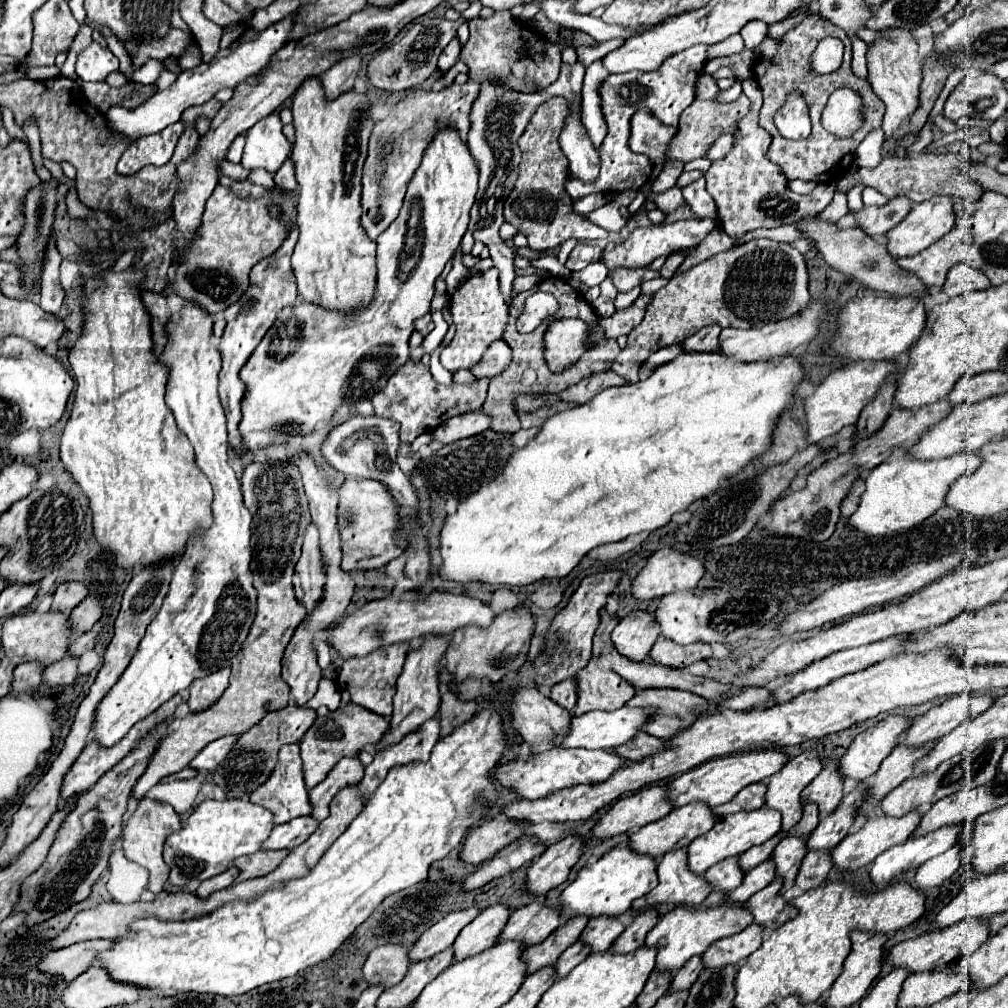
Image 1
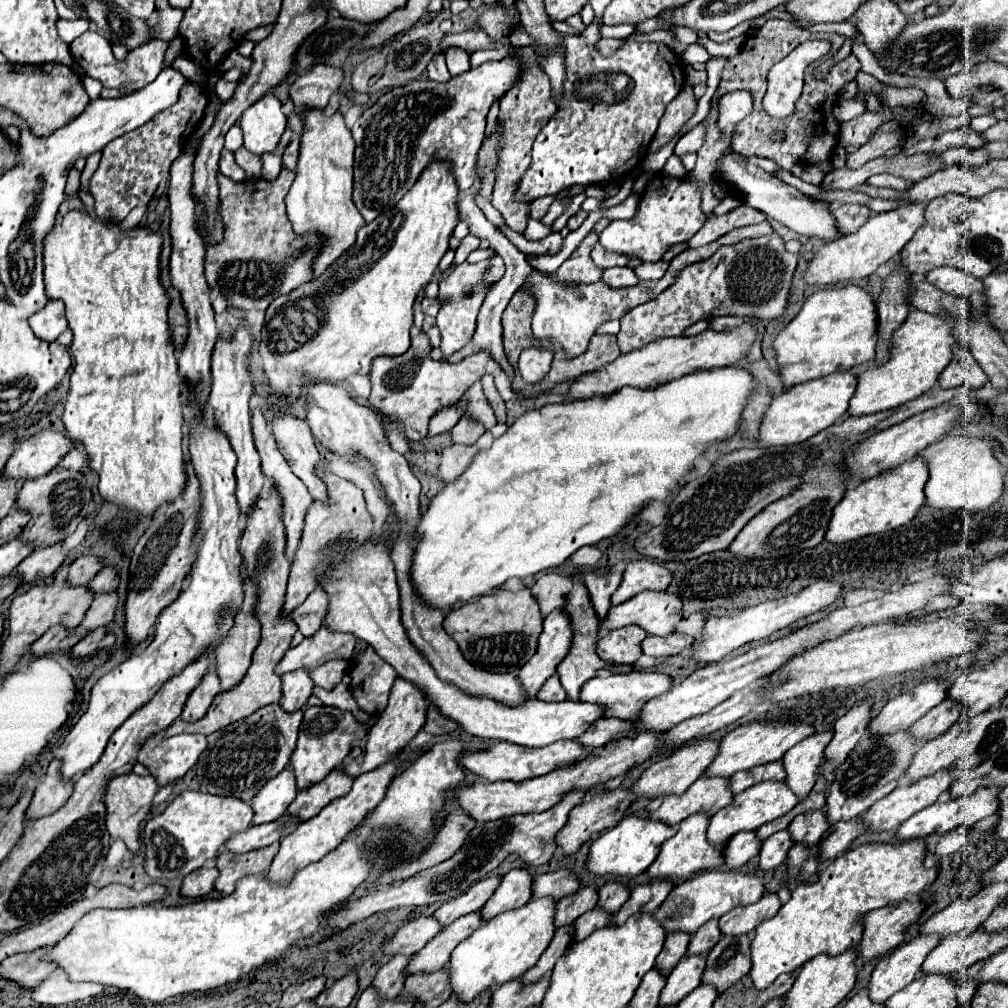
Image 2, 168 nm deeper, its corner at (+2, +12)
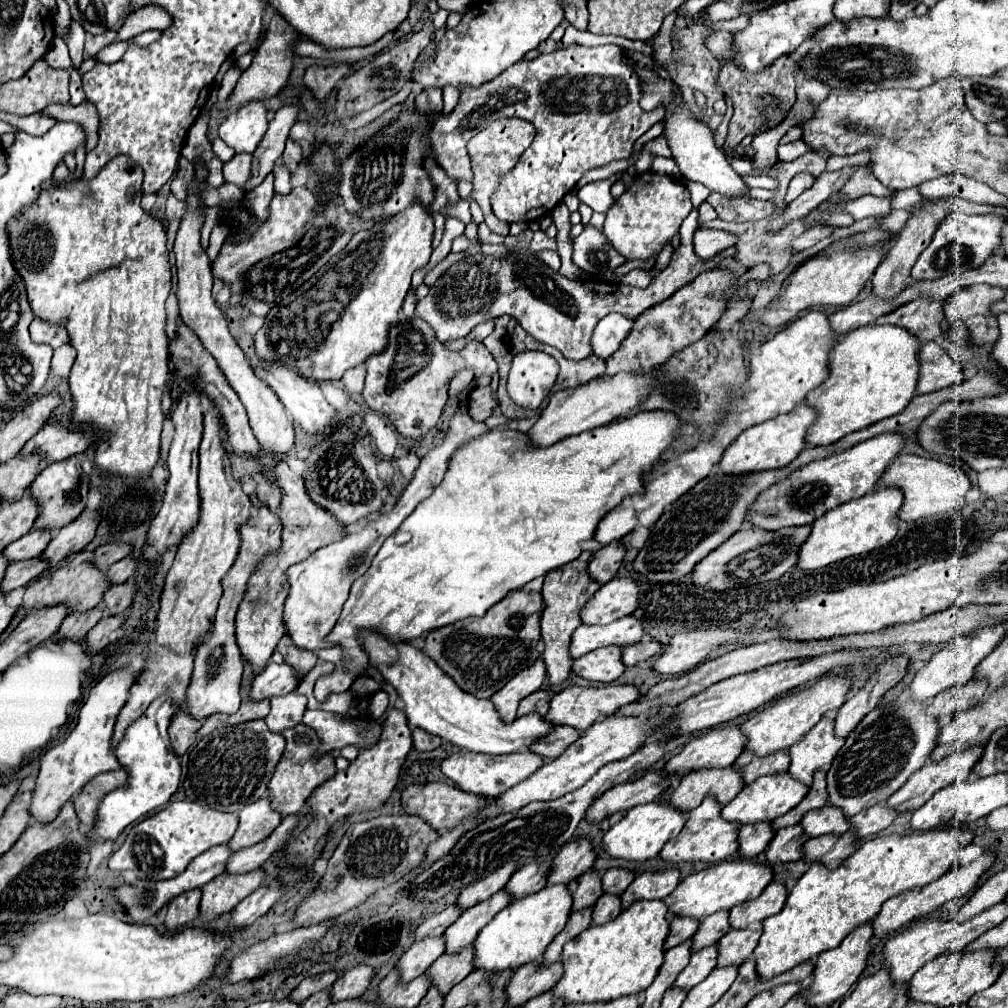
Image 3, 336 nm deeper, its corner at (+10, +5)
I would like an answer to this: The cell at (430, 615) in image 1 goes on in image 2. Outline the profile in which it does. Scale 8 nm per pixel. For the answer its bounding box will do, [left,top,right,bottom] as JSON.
[276,624,356,674]

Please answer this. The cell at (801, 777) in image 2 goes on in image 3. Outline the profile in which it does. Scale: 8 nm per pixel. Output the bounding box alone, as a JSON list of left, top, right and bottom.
[788,717,844,785]

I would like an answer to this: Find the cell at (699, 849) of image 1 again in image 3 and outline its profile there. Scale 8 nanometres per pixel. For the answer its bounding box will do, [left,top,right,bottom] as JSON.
[722,773,810,825]

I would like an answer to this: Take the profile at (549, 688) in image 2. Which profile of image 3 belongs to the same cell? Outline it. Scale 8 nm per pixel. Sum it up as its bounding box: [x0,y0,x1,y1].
[518,691,550,717]

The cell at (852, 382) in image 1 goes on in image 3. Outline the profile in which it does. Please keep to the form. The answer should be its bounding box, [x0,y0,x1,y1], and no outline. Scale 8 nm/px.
[718,405,816,475]

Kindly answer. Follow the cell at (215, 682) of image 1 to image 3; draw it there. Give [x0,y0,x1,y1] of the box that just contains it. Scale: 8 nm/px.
[168,711,202,757]

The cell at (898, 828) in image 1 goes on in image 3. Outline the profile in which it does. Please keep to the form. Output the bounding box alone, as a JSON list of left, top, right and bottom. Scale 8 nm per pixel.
[888,745,984,811]

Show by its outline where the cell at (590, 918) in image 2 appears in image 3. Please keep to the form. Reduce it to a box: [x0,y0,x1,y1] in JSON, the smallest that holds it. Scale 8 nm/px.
[594,893,622,925]

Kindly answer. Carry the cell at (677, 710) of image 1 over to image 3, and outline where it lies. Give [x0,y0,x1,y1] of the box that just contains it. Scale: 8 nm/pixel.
[544,685,640,731]

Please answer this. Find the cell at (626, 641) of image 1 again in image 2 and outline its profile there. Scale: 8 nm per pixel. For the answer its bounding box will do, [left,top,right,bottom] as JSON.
[596,626,646,664]

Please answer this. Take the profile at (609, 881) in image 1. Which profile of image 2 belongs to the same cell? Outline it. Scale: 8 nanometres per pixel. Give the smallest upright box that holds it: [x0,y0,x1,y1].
[586,816,676,878]

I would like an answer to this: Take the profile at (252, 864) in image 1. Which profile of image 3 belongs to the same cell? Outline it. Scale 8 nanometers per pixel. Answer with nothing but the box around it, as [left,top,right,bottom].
[200,869,264,921]

